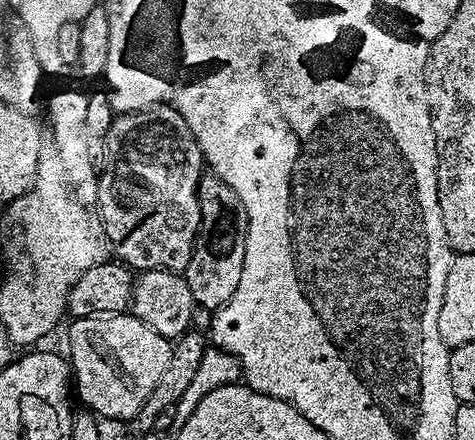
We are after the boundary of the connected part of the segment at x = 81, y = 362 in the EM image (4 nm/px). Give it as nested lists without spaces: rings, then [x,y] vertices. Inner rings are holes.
[[[131,313],[76,317],[70,323],[67,329],[67,345],[71,348],[69,369],[78,400],[80,397],[96,418],[129,421],[161,379],[172,354],[172,342],[157,335]]]

